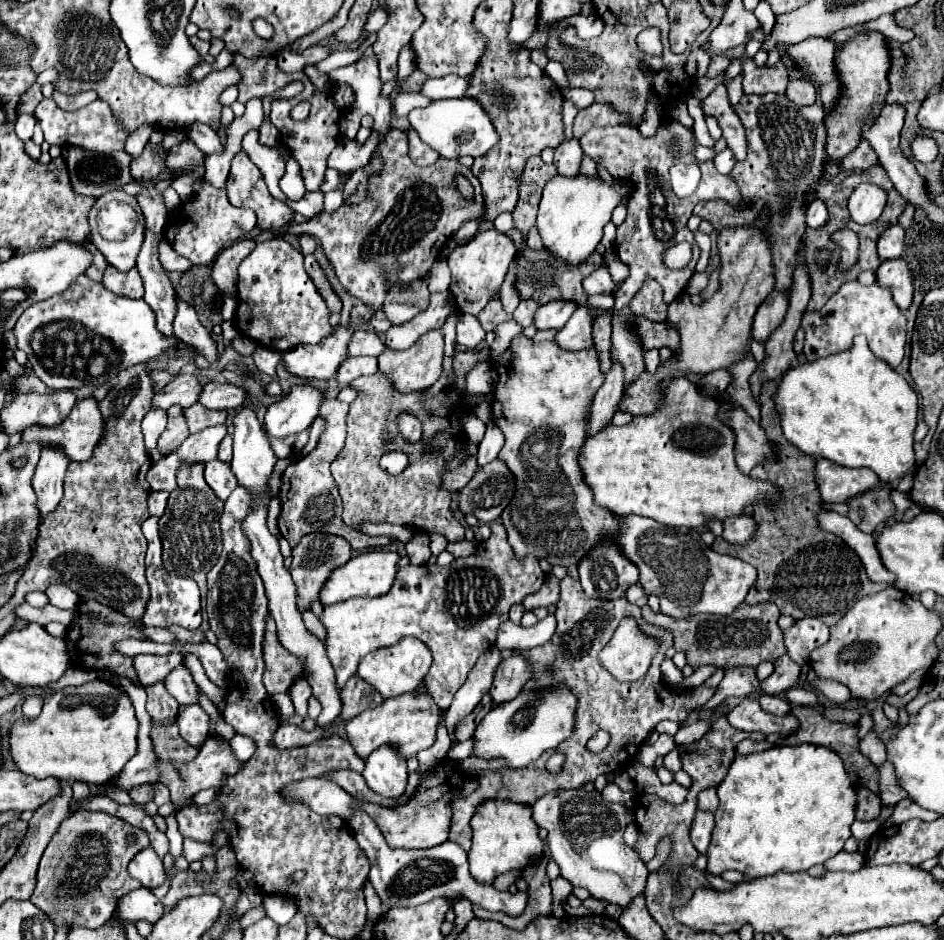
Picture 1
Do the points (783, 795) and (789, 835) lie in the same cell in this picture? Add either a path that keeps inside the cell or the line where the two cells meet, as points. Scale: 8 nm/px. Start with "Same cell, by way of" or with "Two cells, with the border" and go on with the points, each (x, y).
Same cell, by way of (785, 815)

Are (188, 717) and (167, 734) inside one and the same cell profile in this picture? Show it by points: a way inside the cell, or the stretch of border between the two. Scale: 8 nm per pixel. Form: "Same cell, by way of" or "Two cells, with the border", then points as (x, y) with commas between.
Two cells, with the border (176, 717), (179, 735), (181, 735), (181, 737), (187, 743), (189, 743), (190, 746), (196, 747), (199, 750)

